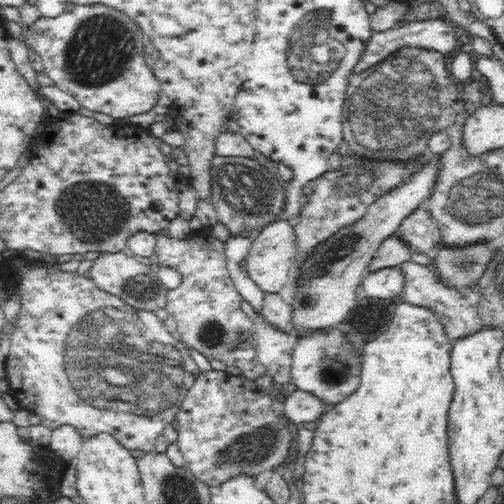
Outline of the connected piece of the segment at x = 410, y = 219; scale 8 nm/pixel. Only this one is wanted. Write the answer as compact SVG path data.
M423 205L407 216L397 230L397 236L414 250L429 251L434 248L441 234L436 221Z

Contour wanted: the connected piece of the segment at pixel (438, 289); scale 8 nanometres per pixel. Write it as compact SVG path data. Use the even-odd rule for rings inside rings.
M410 260L400 264L399 267L404 273L405 284L400 299L404 300L404 303L436 313L436 319L444 327L444 333L451 342L458 340L458 338L466 338L466 336L470 336L474 332L480 332L484 328L477 309L471 302L472 296L455 288L450 288L444 281L440 281L427 266L416 264Z

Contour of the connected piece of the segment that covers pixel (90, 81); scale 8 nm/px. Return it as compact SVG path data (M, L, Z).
M67 2L64 12L55 16L54 18L40 17L34 24L24 27L23 35L27 38L27 44L30 48L36 51L42 58L42 62L45 68L45 73L54 80L54 84L60 88L61 91L68 93L76 98L76 102L79 102L81 107L88 108L94 112L102 112L102 114L108 114L115 118L129 118L130 116L136 116L136 114L144 114L144 112L152 111L152 108L158 104L160 98L161 86L160 81L155 77L153 71L148 68L144 63L144 37L140 26L132 20L132 18L126 18L124 13L104 6L103 4L91 4L91 5L76 5L71 2Z

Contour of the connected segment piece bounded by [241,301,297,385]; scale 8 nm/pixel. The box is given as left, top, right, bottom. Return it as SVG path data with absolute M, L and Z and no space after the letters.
M248 301L242 302L241 310L255 325L256 362L265 368L268 376L272 377L276 384L291 383L293 346L297 336L272 327L261 312L256 312Z

